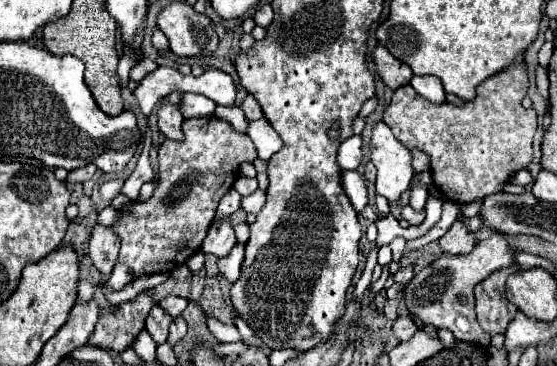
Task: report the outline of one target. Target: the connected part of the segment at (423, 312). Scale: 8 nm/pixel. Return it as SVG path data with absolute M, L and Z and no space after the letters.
M494 233L490 239L478 241L468 255L440 255L432 265L416 273L406 285L404 299L410 317L420 325L432 325L436 329L446 327L454 333L458 341L490 345L490 337L480 329L474 313L474 287L492 275L494 271L512 265L512 245L510 241Z

